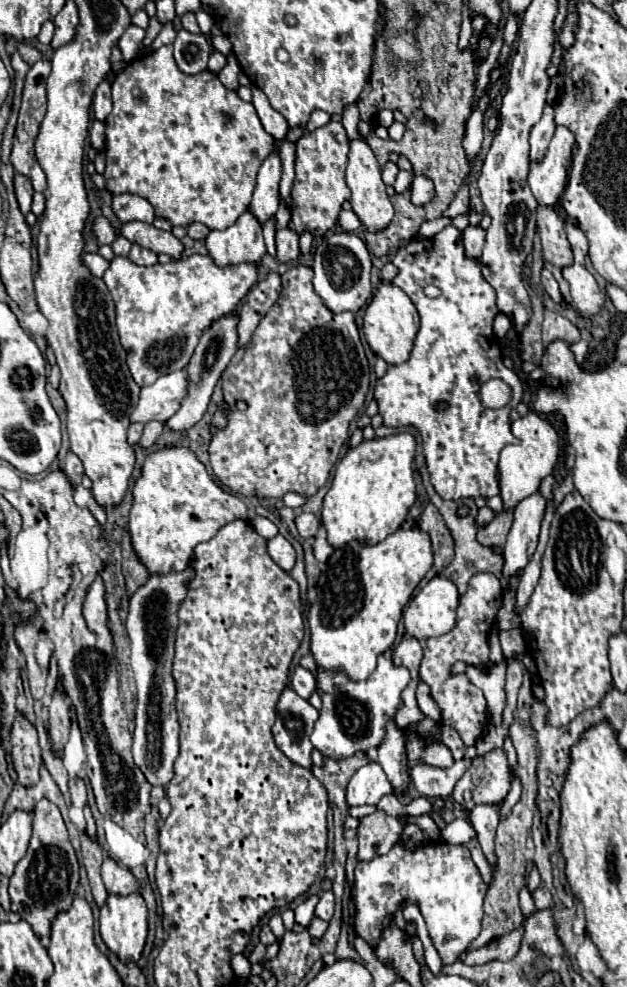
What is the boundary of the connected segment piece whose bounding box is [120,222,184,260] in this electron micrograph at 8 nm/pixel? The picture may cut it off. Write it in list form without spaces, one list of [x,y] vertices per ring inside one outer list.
[[[128,222],[128,224],[122,226],[120,234],[124,238],[128,238],[130,242],[140,244],[140,246],[156,252],[156,254],[168,254],[174,260],[182,258],[182,252],[184,252],[182,242],[172,232],[158,230],[152,224],[146,224],[146,222]]]

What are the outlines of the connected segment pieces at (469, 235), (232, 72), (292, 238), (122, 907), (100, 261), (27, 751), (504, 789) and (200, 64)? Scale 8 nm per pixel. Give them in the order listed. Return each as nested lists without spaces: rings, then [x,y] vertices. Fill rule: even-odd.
[[[468,226],[464,230],[464,250],[466,250],[466,256],[468,258],[480,260],[482,246],[484,246],[484,236],[486,236],[486,232],[480,226],[476,226],[476,228]]]
[[[228,54],[228,64],[222,68],[222,72],[218,74],[218,80],[228,88],[228,90],[236,90],[238,88],[238,72],[240,66],[234,58],[234,54]]]
[[[288,226],[282,230],[276,230],[276,258],[280,262],[288,262],[300,256],[300,248],[298,248],[298,234],[294,230],[290,230]]]
[[[134,892],[128,896],[120,894],[108,894],[104,906],[100,908],[100,936],[104,938],[106,946],[118,954],[120,960],[138,960],[142,954],[142,948],[146,944],[146,932],[148,932],[148,908],[144,898]]]
[[[84,254],[82,256],[82,262],[84,262],[84,266],[94,274],[94,276],[102,276],[104,272],[106,272],[106,268],[108,268],[108,262],[100,256],[100,254]]]
[[[16,712],[10,730],[12,764],[22,786],[34,786],[38,782],[38,770],[42,766],[36,726],[26,718],[24,712]]]
[[[502,748],[492,750],[482,758],[474,758],[462,780],[456,784],[452,798],[466,810],[476,804],[496,804],[506,798],[510,790],[508,760]]]
[[[180,30],[172,48],[174,48],[174,60],[184,74],[198,74],[206,70],[210,44],[206,42],[204,36]]]

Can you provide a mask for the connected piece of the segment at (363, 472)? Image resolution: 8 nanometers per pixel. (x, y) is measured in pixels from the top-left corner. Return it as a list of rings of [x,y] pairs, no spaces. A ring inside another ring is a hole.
[[[400,432],[384,438],[362,440],[356,448],[350,448],[348,454],[340,460],[334,472],[330,490],[324,496],[322,504],[322,524],[328,532],[328,542],[334,548],[348,544],[350,540],[368,540],[370,544],[382,542],[388,534],[402,526],[410,506],[416,500],[416,482],[414,482],[414,450],[416,438],[410,432]]]

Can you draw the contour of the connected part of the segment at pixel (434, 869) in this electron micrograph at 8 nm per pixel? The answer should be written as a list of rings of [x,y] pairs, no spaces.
[[[430,842],[416,852],[408,852],[404,846],[396,844],[386,856],[356,866],[356,932],[368,944],[376,944],[384,916],[394,914],[400,902],[416,902],[442,962],[452,964],[480,934],[486,888],[488,886],[464,846]]]

